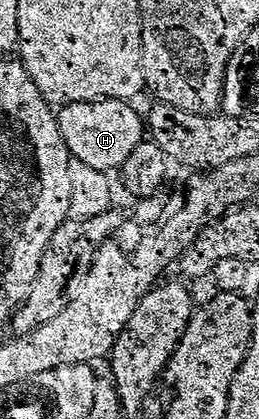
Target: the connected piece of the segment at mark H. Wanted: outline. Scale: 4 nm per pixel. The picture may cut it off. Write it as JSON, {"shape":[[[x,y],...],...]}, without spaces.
{"shape":[[[128,101],[72,102],[71,128],[79,159],[92,166],[122,168],[147,137],[147,125]]]}

